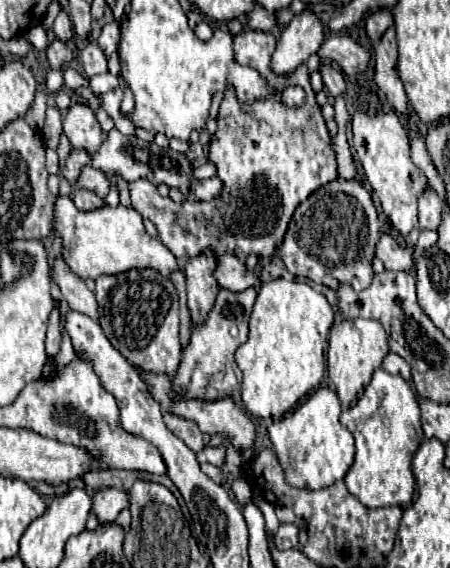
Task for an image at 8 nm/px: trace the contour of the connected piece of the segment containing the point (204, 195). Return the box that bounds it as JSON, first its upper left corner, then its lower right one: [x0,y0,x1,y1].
[190,177,222,201]

